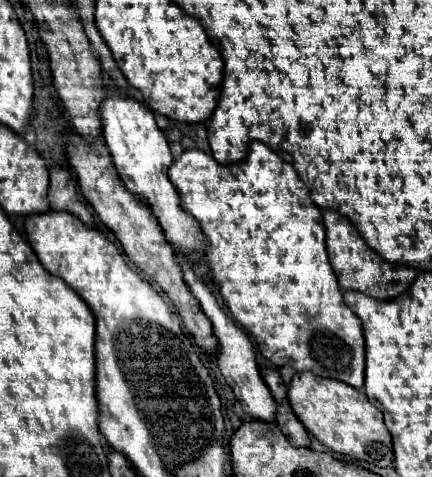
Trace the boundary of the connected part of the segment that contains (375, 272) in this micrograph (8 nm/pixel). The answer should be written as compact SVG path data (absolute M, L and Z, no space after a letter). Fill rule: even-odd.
M324 210L322 216L324 216L324 226L326 226L328 258L342 290L356 290L376 300L394 300L400 294L408 292L408 288L412 286L416 278L416 270L408 266L388 264L380 254L372 252L372 248L368 248L362 236L356 232L356 226L346 216L340 216L340 212Z

